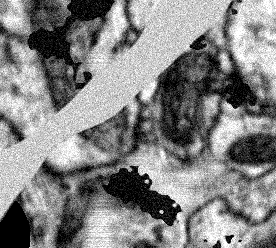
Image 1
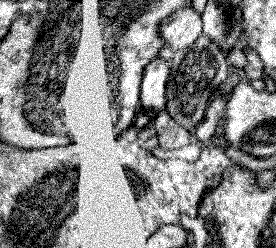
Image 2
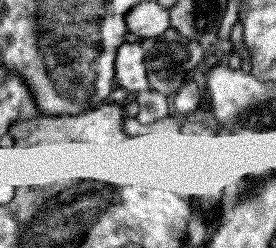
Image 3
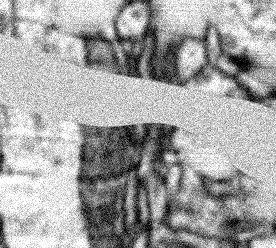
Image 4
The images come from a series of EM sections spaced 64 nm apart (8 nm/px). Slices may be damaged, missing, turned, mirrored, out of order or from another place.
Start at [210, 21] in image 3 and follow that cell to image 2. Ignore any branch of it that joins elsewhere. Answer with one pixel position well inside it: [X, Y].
[222, 19]

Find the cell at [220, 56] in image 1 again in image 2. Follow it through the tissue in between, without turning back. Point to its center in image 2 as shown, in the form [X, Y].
[237, 58]

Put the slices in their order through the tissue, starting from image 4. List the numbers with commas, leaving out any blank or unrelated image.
4, 1, 2, 3

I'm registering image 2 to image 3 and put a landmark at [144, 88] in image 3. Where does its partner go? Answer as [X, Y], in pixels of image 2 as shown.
[165, 116]

